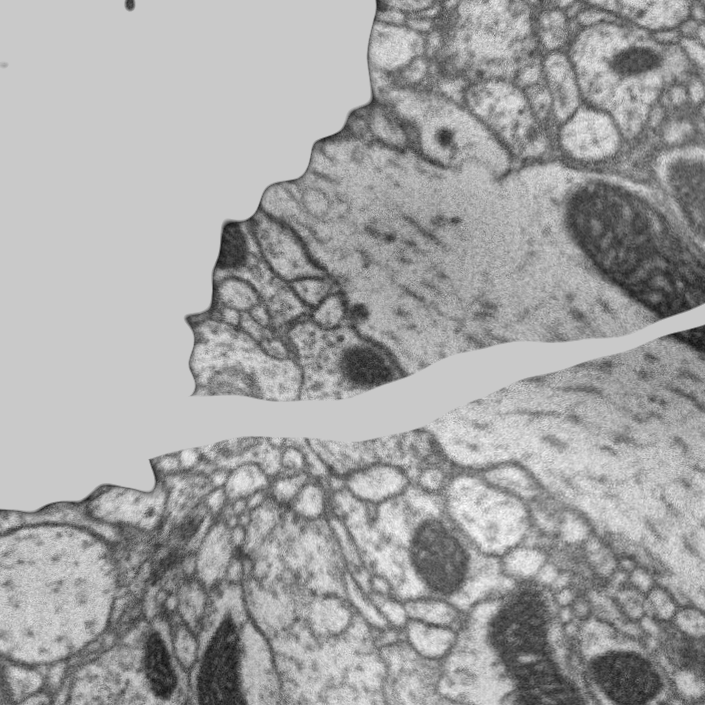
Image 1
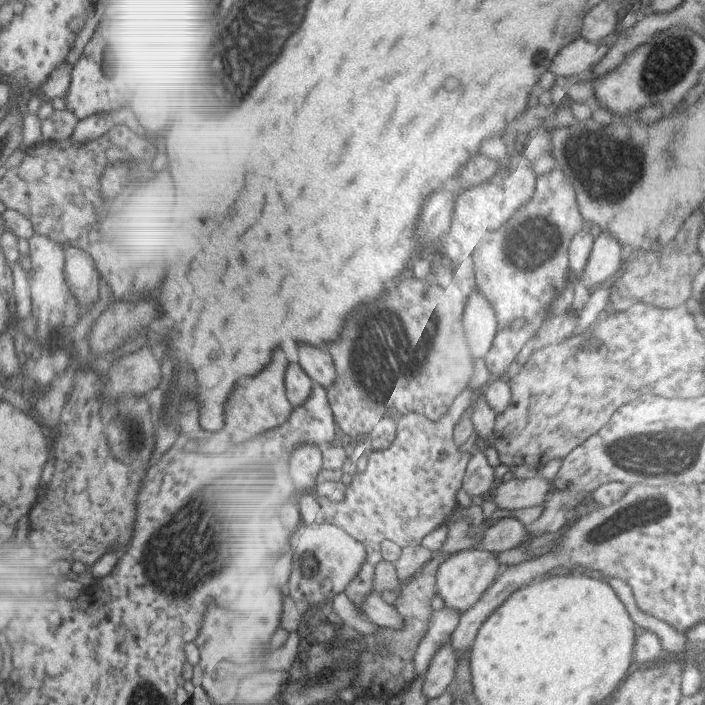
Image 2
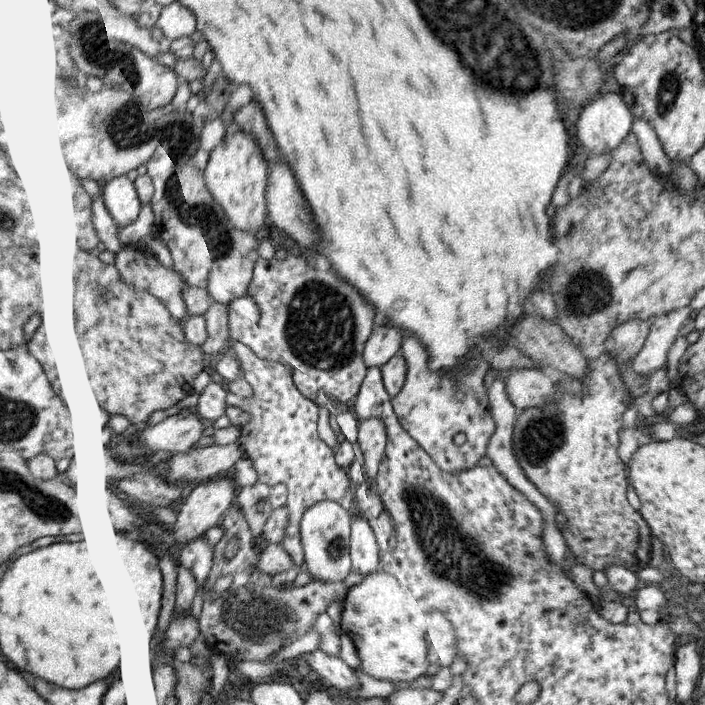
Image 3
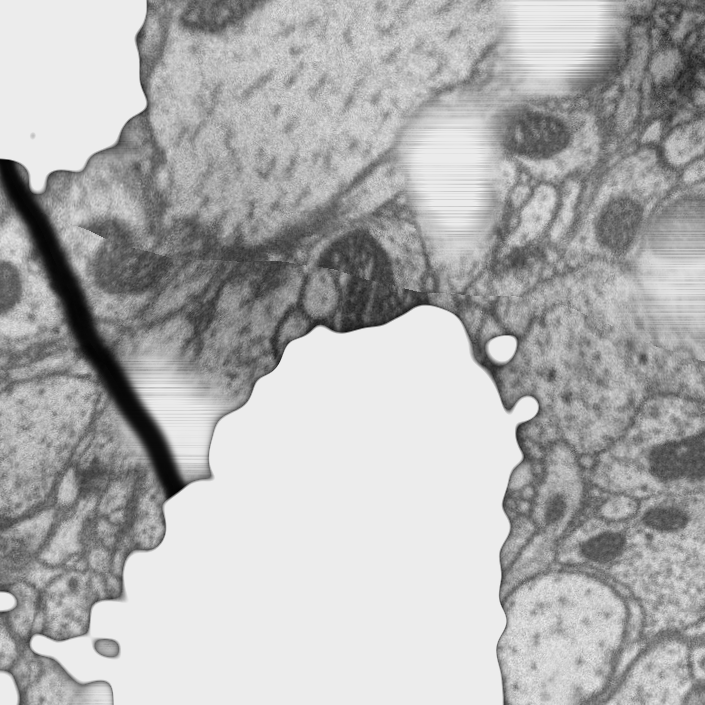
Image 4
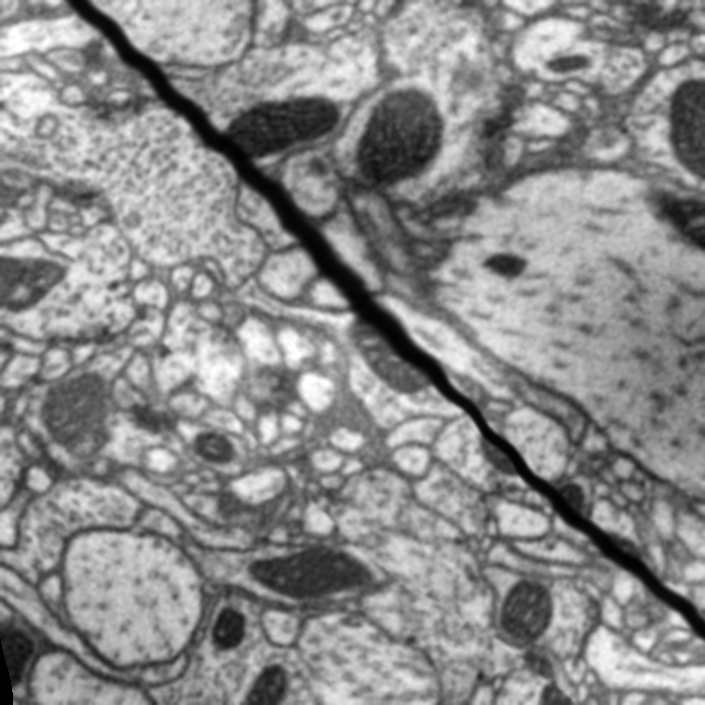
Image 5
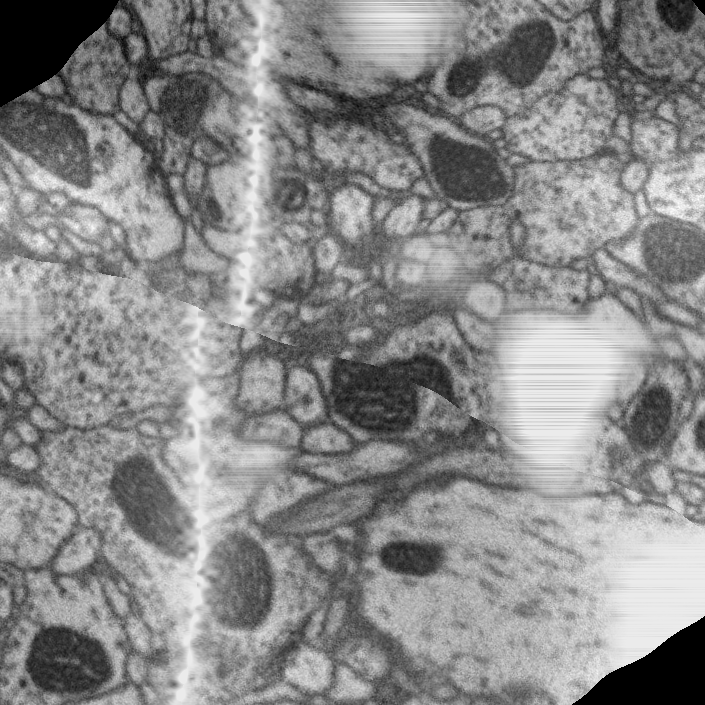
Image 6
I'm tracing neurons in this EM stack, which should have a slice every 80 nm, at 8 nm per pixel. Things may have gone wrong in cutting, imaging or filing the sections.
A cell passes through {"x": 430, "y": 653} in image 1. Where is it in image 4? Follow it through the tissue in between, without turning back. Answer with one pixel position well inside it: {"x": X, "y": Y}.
{"x": 536, "y": 215}

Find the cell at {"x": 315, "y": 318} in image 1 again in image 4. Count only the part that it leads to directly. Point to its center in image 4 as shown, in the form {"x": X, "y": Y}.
{"x": 321, "y": 296}

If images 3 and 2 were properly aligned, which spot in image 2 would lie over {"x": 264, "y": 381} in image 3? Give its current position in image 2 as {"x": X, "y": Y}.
{"x": 426, "y": 443}

